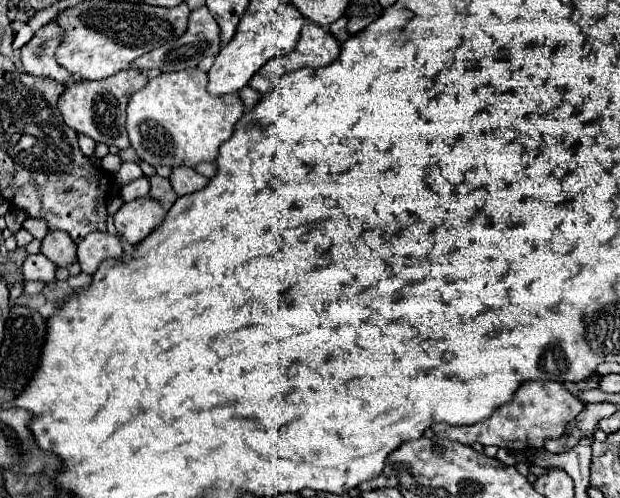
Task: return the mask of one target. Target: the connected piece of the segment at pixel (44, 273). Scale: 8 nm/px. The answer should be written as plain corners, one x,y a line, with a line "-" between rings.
42,253
28,255
22,265
22,273
26,281
42,281
42,283
54,281
54,271
56,271
56,265
48,261

